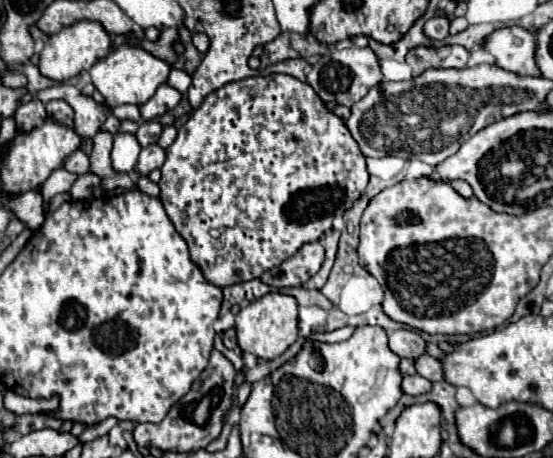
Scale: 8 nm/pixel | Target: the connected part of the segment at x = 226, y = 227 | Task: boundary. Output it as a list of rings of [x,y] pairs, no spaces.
[[[291,75],[249,77],[249,79],[243,79],[243,81],[227,83],[225,87],[209,93],[203,99],[201,107],[193,111],[189,121],[183,127],[179,127],[177,139],[165,151],[167,151],[167,159],[161,167],[161,181],[159,181],[161,197],[159,199],[161,199],[169,219],[173,221],[177,233],[187,241],[191,261],[201,269],[203,277],[209,283],[213,283],[221,289],[229,287],[229,285],[235,285],[235,283],[241,283],[241,281],[257,279],[265,271],[269,271],[271,267],[277,267],[285,259],[295,255],[305,243],[317,241],[323,231],[331,229],[331,223],[333,223],[335,215],[341,215],[347,209],[347,205],[353,205],[369,183],[365,157],[363,157],[357,141],[351,137],[345,121],[325,107],[325,101],[311,89],[309,83],[303,83],[303,81],[299,81]]]

